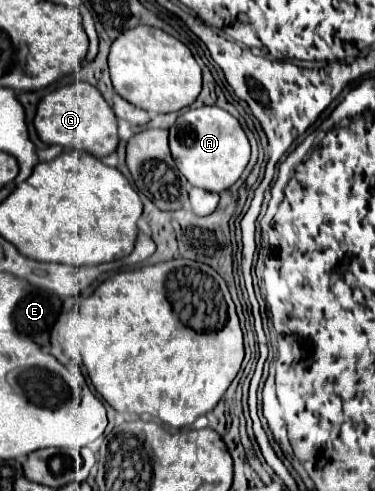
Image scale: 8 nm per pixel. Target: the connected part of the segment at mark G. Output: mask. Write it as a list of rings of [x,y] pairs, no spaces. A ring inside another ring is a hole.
[[[75,81],[71,85],[57,89],[57,91],[51,91],[49,95],[45,95],[39,101],[33,125],[35,125],[41,141],[47,145],[61,145],[65,149],[81,149],[95,157],[105,157],[116,149],[118,170],[128,180],[132,180],[125,163],[125,142],[119,142],[119,137],[117,137],[117,119],[113,115],[113,109],[109,107],[109,103],[101,97],[101,93],[93,85]],[[117,143],[119,143],[118,147]]]

